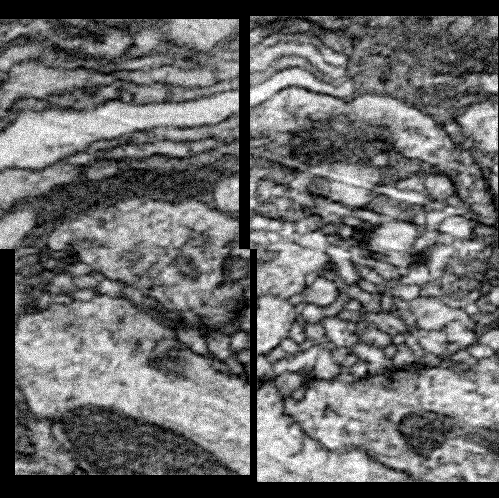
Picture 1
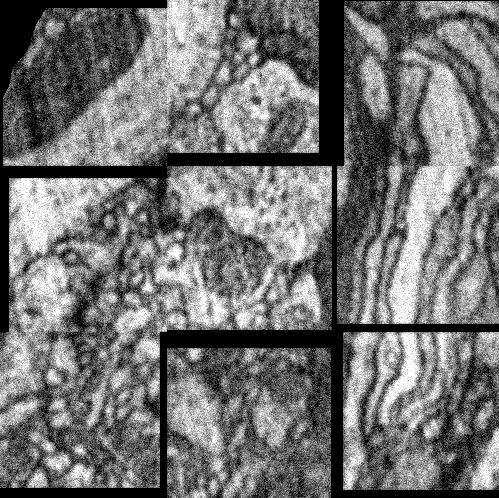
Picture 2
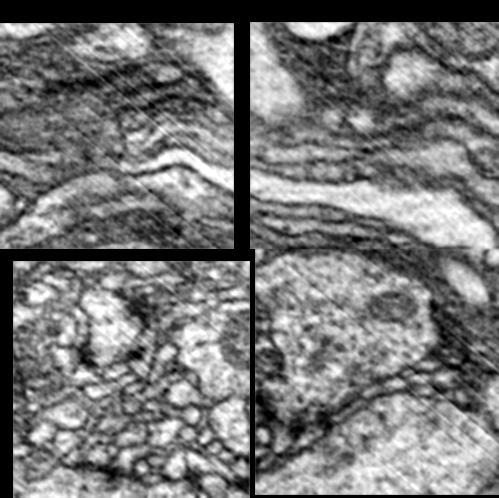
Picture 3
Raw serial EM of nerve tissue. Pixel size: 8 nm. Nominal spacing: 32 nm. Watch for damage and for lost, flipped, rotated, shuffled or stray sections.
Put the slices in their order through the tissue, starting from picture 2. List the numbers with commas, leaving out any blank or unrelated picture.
2, 3, 1

